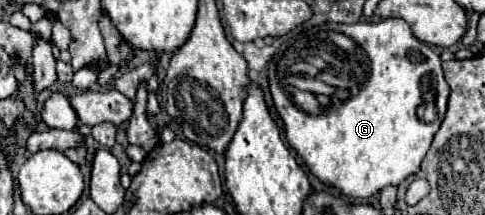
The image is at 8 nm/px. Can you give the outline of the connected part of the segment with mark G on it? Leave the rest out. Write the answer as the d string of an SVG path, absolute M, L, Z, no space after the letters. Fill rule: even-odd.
M386 18L374 24L326 22L290 34L288 40L280 44L268 62L268 82L276 112L284 122L286 140L306 162L308 170L322 184L338 188L344 196L370 198L386 186L398 186L420 170L420 162L444 120L450 94L440 64L442 60L436 50L416 40L410 26L400 18ZM302 92L314 94L320 102L320 112L308 110L308 104L302 102ZM430 102L436 106L438 118L434 122L424 122L418 110Z

